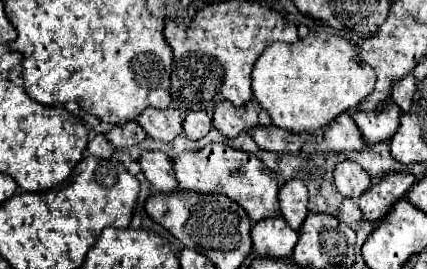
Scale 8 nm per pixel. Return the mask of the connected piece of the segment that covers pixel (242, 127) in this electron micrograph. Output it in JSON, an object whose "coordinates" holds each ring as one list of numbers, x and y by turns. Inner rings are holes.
{"coordinates":[[223,101,213,113,213,127,223,137,239,137,241,133,247,133,259,125,269,127,271,117,261,111,257,101,249,101,243,107,235,107,229,101]]}

